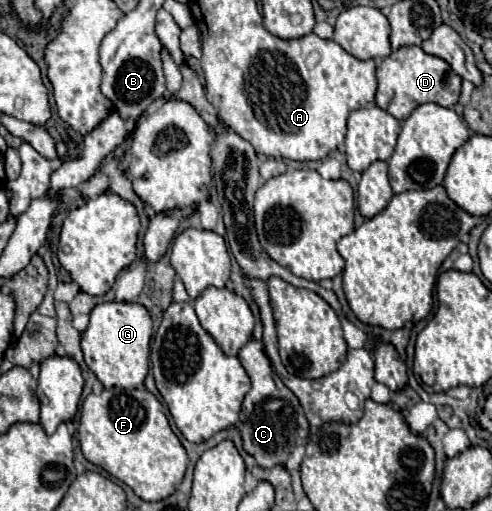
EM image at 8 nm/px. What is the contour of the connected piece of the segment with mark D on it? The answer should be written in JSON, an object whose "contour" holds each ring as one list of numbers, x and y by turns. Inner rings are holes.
{"contour":[[414,45,396,49,386,59,380,59,376,67,376,79,378,79,376,105,388,111,398,121,404,121,422,103,452,107,460,97,460,83,462,83,462,79,456,73,452,73,446,61,432,57]]}

